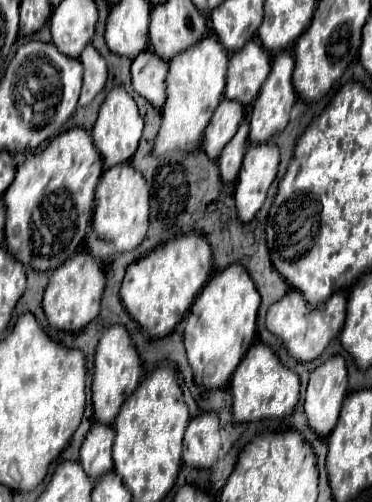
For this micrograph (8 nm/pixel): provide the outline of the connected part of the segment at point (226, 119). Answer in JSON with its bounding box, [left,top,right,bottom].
[202,99,244,159]

